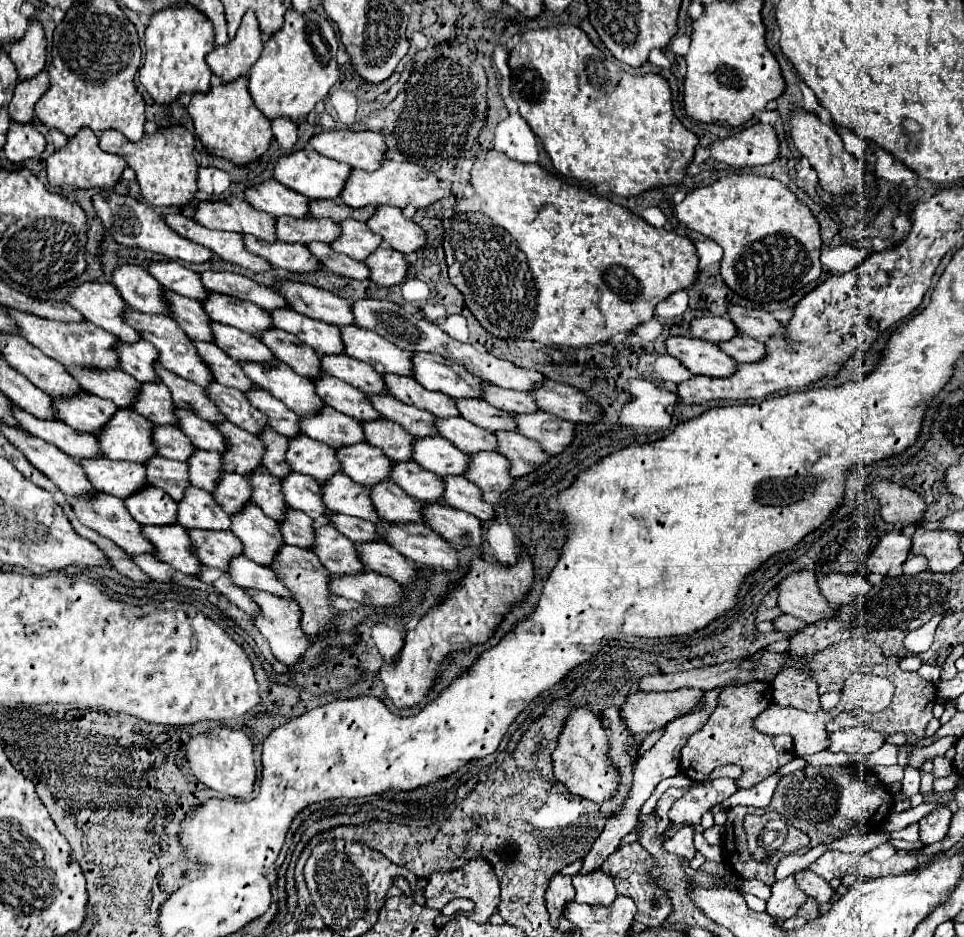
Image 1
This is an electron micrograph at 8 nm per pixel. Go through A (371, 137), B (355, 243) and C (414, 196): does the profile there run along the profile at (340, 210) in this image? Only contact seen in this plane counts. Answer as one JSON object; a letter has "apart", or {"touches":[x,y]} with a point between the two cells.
{"A":"apart","B":{"touches":[353,218]},"C":{"touches":[354,207]}}

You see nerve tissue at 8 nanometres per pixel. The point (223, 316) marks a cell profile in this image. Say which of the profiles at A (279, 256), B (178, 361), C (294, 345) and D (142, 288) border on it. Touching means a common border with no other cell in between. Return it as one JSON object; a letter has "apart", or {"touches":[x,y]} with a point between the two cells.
{"A":"apart","B":"apart","C":{"touches":[266,329]},"D":"apart"}

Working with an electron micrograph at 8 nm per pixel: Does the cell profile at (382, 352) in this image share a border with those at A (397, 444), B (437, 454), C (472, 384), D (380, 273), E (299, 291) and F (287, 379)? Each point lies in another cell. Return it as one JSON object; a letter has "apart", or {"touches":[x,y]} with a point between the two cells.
{"A":"apart","B":"apart","C":{"touches":[411,365]},"D":"apart","E":{"touches":[347,324]},"F":"apart"}

